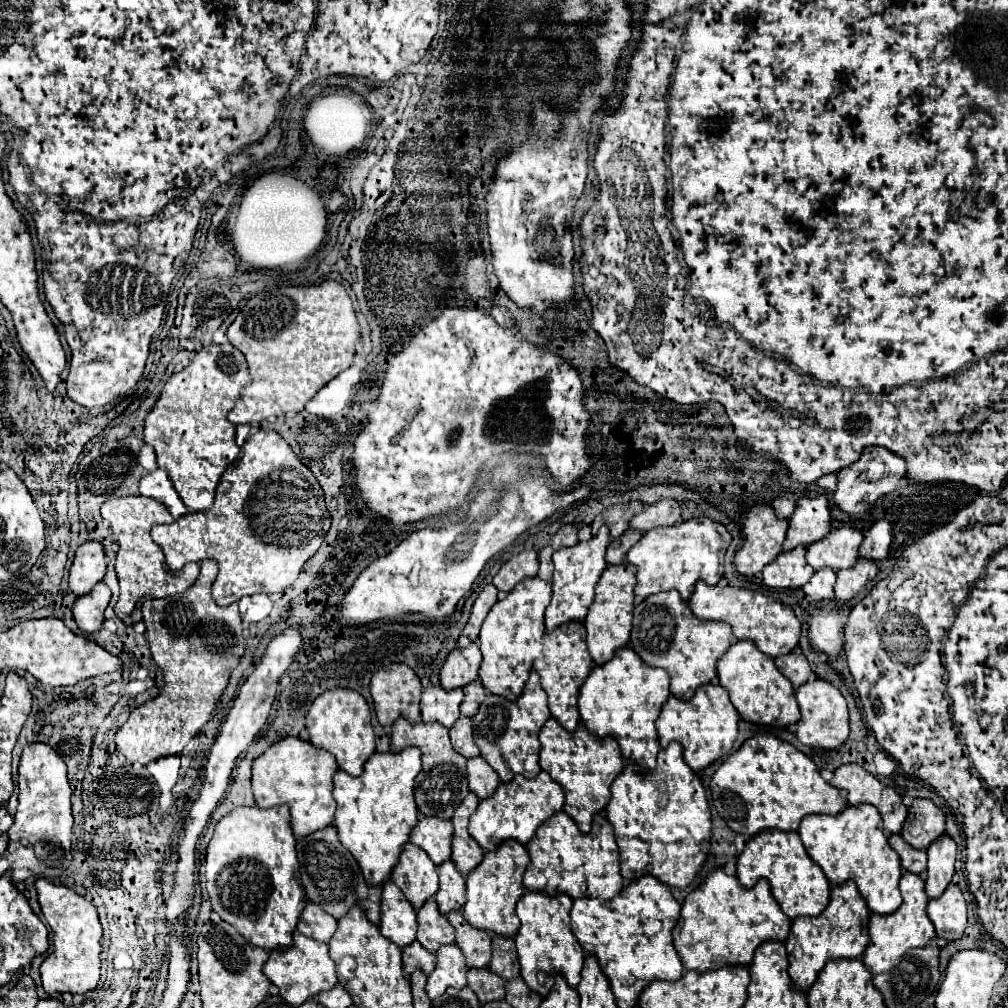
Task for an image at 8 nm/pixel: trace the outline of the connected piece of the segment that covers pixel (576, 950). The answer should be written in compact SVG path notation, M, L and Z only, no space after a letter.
M524 892L518 900L516 914L522 926L514 936L514 942L518 950L520 976L540 996L546 996L550 992L556 974L564 974L566 982L572 988L580 982L584 950L580 948L580 944L576 944L576 938L572 936L570 908L572 908L572 898L564 896L562 892L560 896L544 896L544 892Z

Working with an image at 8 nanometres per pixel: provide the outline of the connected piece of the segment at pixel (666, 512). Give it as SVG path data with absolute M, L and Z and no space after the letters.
M662 498L656 504L644 506L644 510L630 520L630 528L648 532L650 528L656 528L656 526L676 524L680 518L682 518L680 502L674 498Z

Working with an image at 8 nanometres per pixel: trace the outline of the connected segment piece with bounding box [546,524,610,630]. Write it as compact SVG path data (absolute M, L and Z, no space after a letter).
M604 524L596 536L588 542L578 542L570 548L560 548L554 552L554 580L552 580L552 602L546 608L546 630L554 630L560 624L572 620L584 620L588 606L594 600L594 586L606 564L606 548L610 544L610 532Z

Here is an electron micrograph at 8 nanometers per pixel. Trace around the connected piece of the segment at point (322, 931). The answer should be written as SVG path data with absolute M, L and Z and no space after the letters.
M308 900L304 912L300 914L298 930L304 936L310 936L320 942L328 942L332 938L332 934L336 932L336 918L328 916L328 912L324 912L318 904L312 904Z

